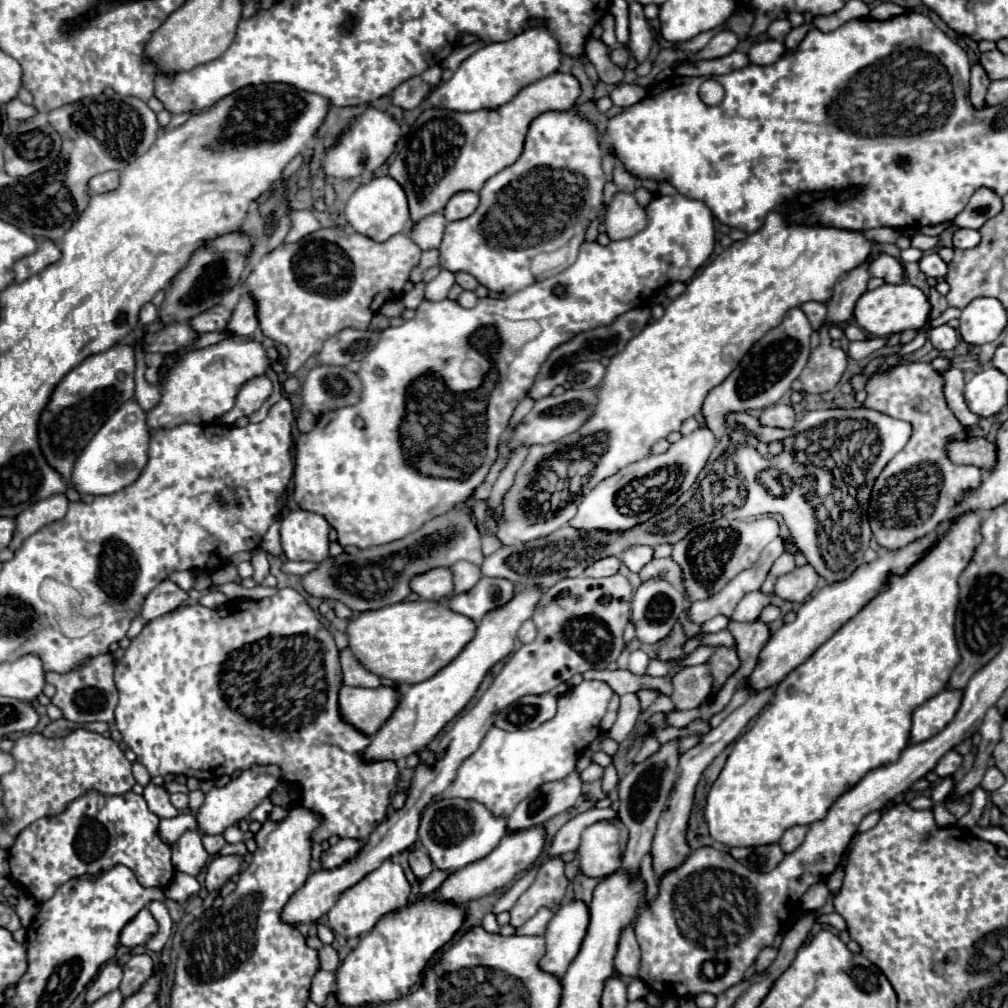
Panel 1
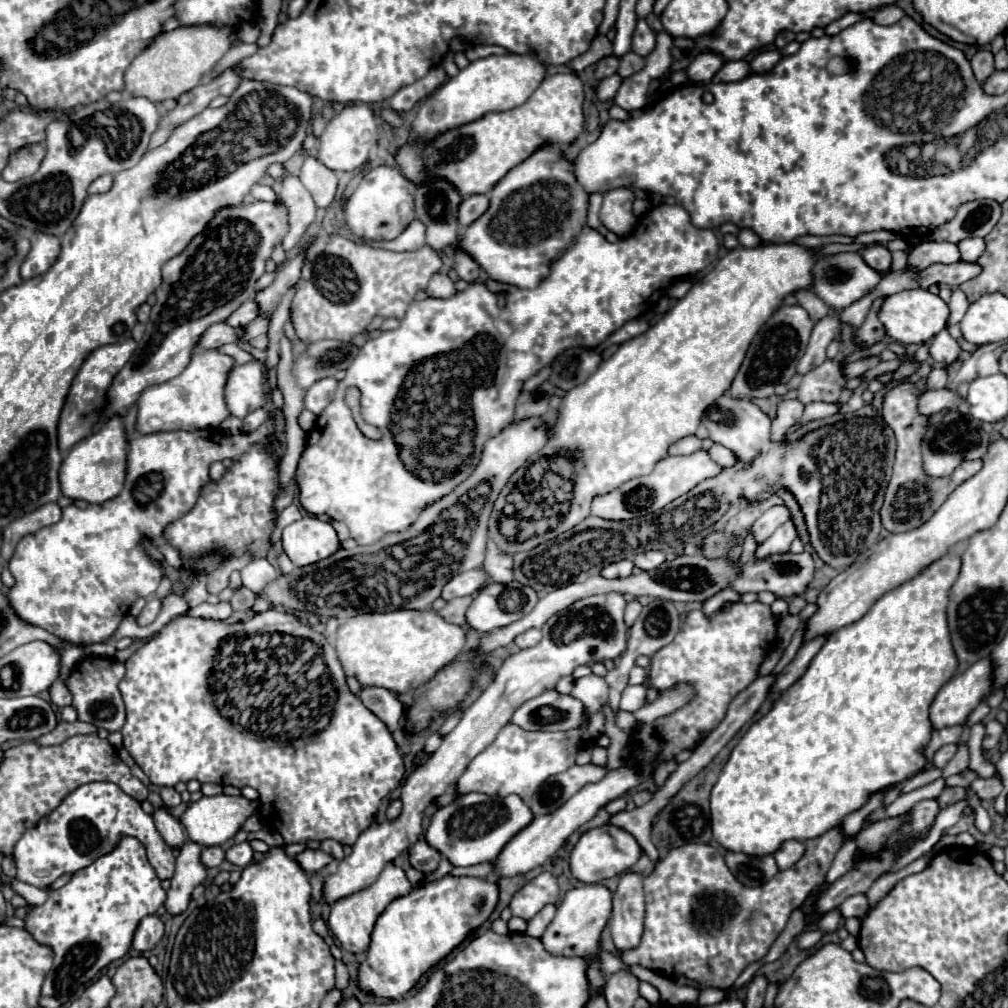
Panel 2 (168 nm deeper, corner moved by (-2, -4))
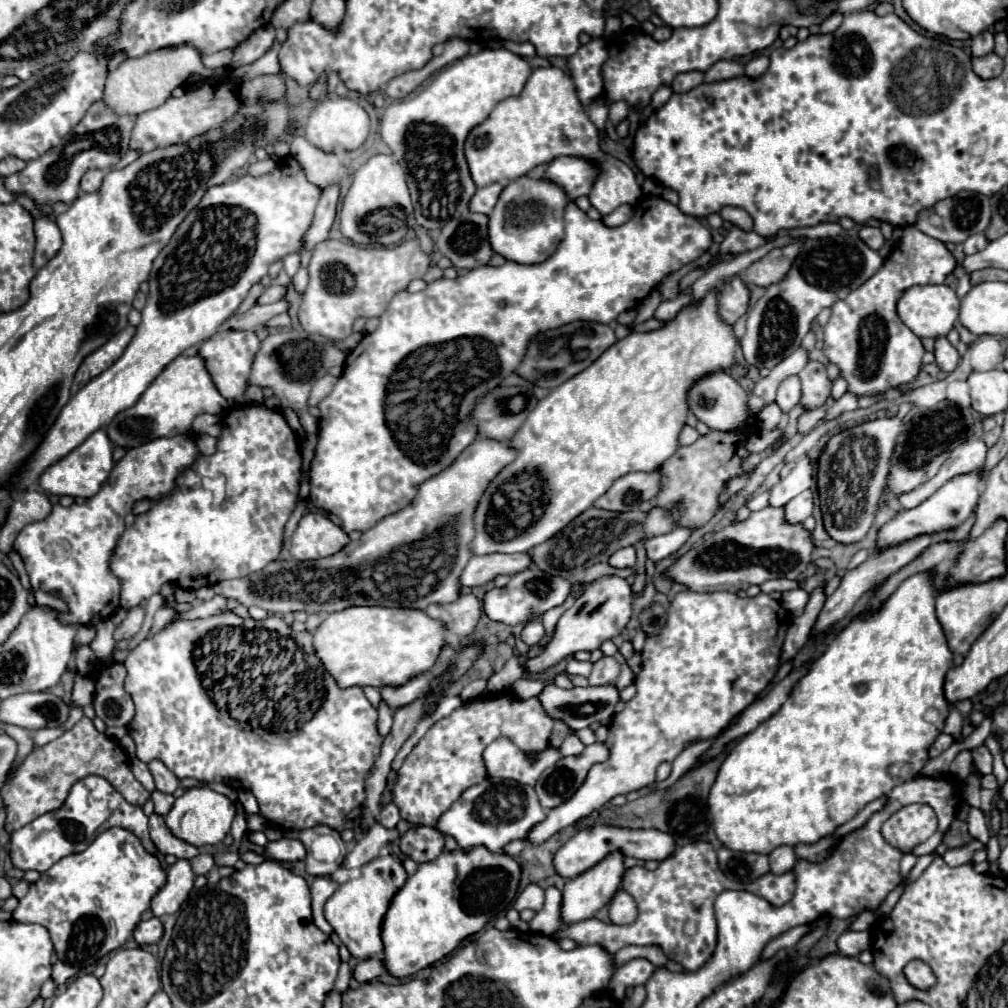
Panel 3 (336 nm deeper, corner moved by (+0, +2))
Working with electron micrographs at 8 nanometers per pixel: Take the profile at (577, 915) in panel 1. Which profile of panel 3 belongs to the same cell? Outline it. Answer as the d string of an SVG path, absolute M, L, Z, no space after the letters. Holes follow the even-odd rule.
M612 851L602 861L598 861L594 867L590 867L588 871L566 881L564 891L562 891L562 895L564 895L562 897L562 923L568 925L568 923L576 923L576 921L584 921L588 917L594 917L614 897L614 893L620 889L624 871L626 871L624 853Z

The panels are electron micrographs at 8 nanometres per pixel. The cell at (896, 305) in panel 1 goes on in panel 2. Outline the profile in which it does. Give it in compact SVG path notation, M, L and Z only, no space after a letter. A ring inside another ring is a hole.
M910 289L910 291L900 291L894 295L888 295L878 311L878 319L886 329L886 335L892 337L898 343L924 343L930 337L934 337L938 331L942 331L946 327L946 319L948 319L948 305L934 293L930 293L928 289Z

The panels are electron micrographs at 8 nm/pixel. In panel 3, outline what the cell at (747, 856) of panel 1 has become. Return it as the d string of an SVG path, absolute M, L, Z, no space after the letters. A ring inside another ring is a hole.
M726 847L718 851L718 867L728 879L740 883L752 883L770 871L766 855L740 853Z

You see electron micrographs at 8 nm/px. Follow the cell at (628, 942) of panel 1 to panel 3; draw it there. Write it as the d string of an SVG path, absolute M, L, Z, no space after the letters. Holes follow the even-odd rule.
M620 889L610 905L610 919L616 925L628 925L636 919L636 903L632 901L632 897L628 897L628 893L624 893L624 889Z

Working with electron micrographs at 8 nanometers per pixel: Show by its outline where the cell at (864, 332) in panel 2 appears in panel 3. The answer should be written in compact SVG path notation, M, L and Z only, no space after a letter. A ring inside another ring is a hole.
M908 225L902 229L902 237L898 239L894 251L884 259L882 267L858 289L854 289L846 299L838 299L832 305L832 315L828 323L824 325L824 355L828 363L836 365L840 369L840 377L846 379L848 391L856 397L872 397L882 395L888 389L898 389L902 385L910 385L920 369L922 369L922 355L926 353L920 337L916 337L898 317L896 303L902 297L902 293L914 285L936 285L944 283L944 279L954 271L956 259L946 249L942 241L936 241L934 237L928 237L926 233L920 233L914 225Z

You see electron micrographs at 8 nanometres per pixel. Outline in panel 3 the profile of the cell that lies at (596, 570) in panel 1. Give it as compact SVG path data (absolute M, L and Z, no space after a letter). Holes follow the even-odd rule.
M634 547L618 549L610 557L610 565L616 567L616 569L628 569L628 567L634 567L634 563L636 563L636 551L634 551Z

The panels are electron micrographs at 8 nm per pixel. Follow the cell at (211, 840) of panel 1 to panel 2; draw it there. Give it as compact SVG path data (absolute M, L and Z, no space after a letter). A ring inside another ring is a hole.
M214 845L214 847L204 847L202 849L202 863L212 869L212 867L218 867L220 863L224 861L224 849Z

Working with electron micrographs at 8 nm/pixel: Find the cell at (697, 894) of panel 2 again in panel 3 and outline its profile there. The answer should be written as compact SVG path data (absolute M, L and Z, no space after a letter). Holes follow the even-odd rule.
M696 841L680 847L672 857L664 859L656 871L644 867L632 867L622 879L622 887L638 905L636 921L628 925L606 925L598 919L584 919L580 923L564 925L552 939L572 939L580 945L602 945L606 951L616 953L628 945L660 945L668 959L680 963L686 971L700 969L714 953L716 947L716 919L714 919L714 899L726 889L744 889L754 895L764 897L772 905L784 905L794 893L794 875L772 875L756 879L754 883L736 883L720 873L716 863L716 851L710 843Z

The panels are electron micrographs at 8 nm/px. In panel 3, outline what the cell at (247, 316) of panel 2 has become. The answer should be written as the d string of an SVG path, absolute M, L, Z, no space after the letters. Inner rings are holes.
M274 283L274 285L270 285L270 287L264 289L264 293L260 295L258 303L260 303L260 305L264 305L264 303L274 303L274 301L280 301L282 297L286 297L286 287Z

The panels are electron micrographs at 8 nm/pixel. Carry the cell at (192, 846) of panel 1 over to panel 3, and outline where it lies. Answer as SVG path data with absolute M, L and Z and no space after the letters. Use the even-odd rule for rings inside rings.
M176 861L172 867L168 867L168 881L150 903L150 911L154 913L154 917L176 913L186 901L192 885L194 873L188 861Z

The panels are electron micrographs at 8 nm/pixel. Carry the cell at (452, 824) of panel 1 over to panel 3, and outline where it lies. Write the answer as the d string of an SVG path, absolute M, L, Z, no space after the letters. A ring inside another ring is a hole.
M486 779L478 785L468 787L452 807L440 817L438 829L446 835L452 835L460 849L472 849L476 845L486 845L492 851L500 851L514 839L526 837L534 825L546 819L534 787L522 785L510 779Z

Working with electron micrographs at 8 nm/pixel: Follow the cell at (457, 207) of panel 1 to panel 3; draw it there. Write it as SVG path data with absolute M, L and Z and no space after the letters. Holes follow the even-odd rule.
M492 183L492 185L486 185L486 187L478 189L476 195L470 201L470 211L490 215L498 197L500 197L500 193L502 193L502 189L504 189L504 185L500 185L500 183Z

